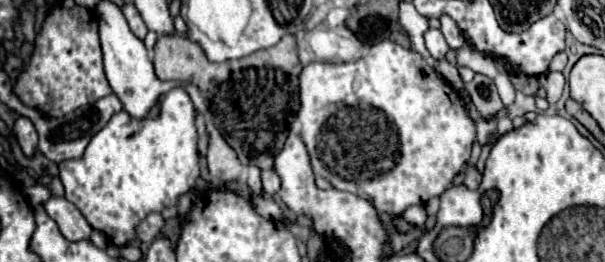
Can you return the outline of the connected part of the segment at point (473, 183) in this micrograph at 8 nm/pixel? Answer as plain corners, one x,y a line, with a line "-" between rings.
466,166
466,178
464,178
464,184
468,186
468,188
476,188
478,184
480,184
480,180
482,180
482,174
476,170
476,166

